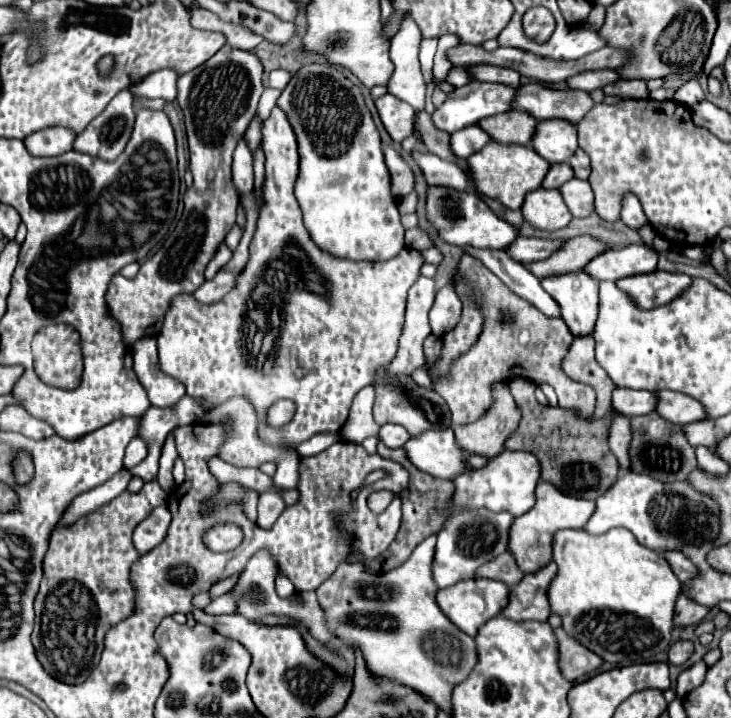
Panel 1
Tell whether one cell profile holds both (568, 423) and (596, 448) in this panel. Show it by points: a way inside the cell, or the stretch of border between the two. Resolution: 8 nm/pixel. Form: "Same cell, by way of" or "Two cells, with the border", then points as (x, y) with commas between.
Same cell, by way of (586, 431)

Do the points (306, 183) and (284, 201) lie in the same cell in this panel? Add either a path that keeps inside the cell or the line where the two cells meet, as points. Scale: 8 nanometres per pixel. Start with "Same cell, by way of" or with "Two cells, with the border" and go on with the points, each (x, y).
Two cells, with the border (296, 145), (298, 146), (299, 153), (299, 173), (294, 185), (294, 195), (296, 201), (299, 203), (300, 206), (305, 228), (307, 228), (309, 233)

